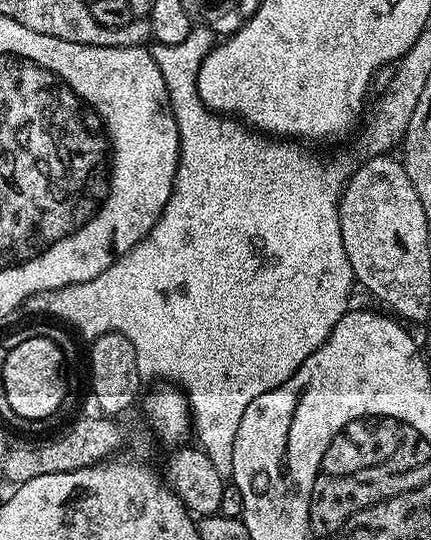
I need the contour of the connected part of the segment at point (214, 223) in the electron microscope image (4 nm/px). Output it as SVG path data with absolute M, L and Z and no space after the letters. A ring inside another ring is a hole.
M207 26L193 27L182 42L173 45L157 43L151 49L154 62L158 62L158 70L162 70L162 78L166 82L166 90L170 94L170 106L174 114L174 122L178 122L178 138L180 139L180 157L176 181L172 187L172 197L166 202L158 222L148 231L144 239L139 240L128 252L123 253L115 264L111 264L102 274L90 278L81 284L71 284L65 288L55 288L52 292L39 292L28 300L27 311L49 312L52 316L61 316L72 328L77 328L87 338L105 336L108 332L117 332L120 336L130 338L130 346L134 346L134 354L138 358L138 374L145 380L161 376L161 381L171 382L181 389L188 398L188 409L192 411L192 428L198 439L199 447L214 462L214 470L225 478L231 477L234 466L234 434L238 434L238 422L242 422L242 414L246 414L246 406L254 402L262 394L282 386L291 378L298 366L326 342L326 338L334 330L334 326L349 311L348 299L354 289L354 277L350 258L346 258L346 250L342 246L340 233L340 194L348 183L348 177L356 171L358 160L352 156L336 156L333 160L323 160L296 142L284 138L269 138L250 130L249 125L239 119L212 111L202 102L198 94L196 79L198 70L206 58L206 54L214 46L214 33Z

